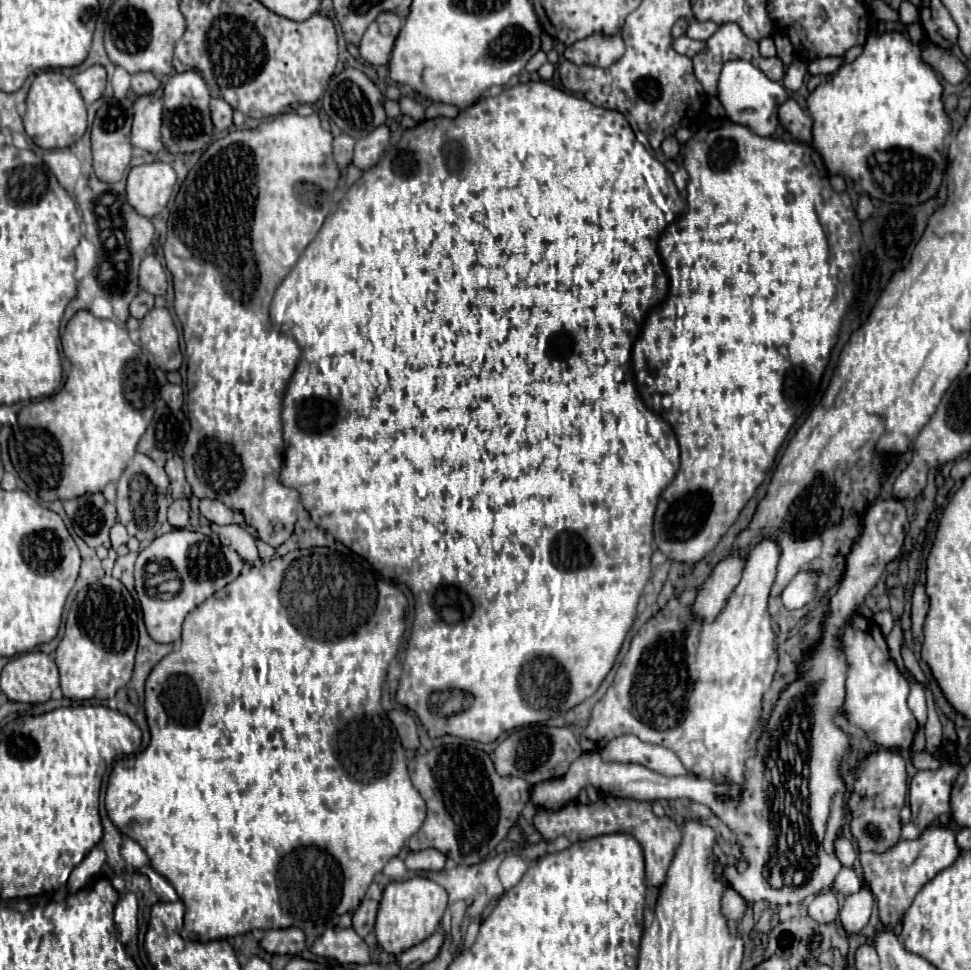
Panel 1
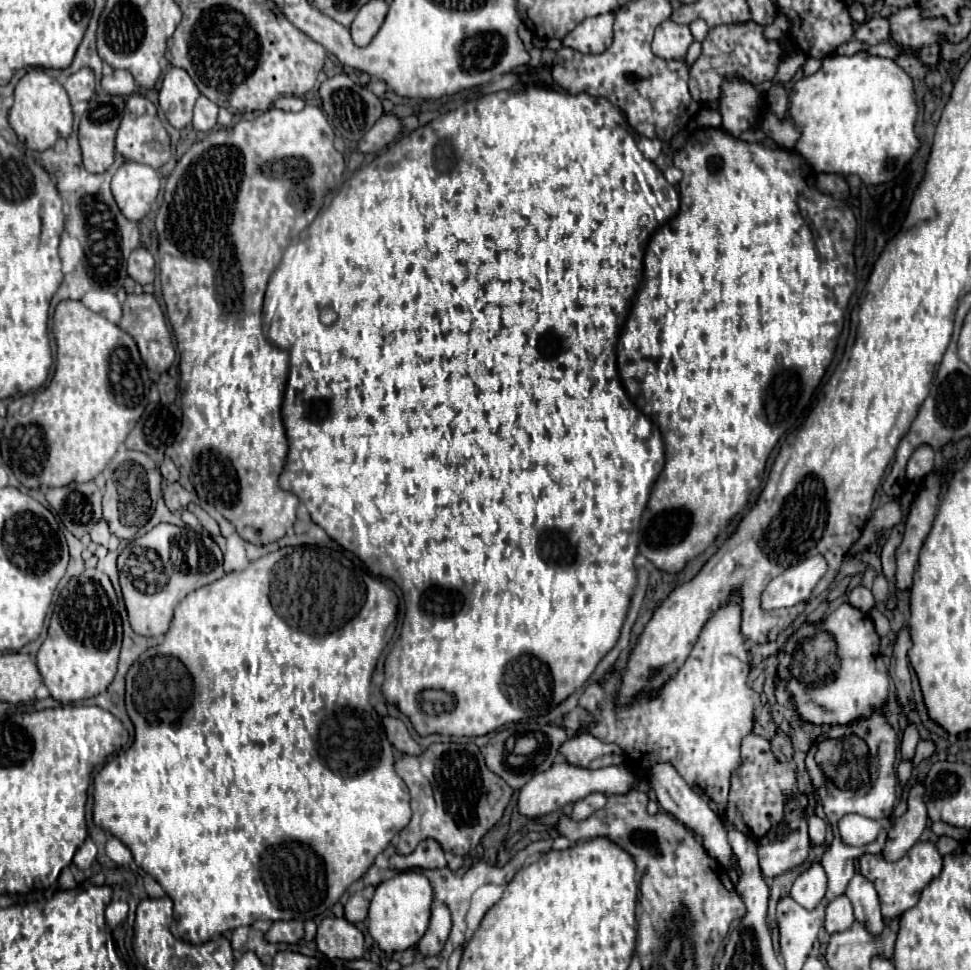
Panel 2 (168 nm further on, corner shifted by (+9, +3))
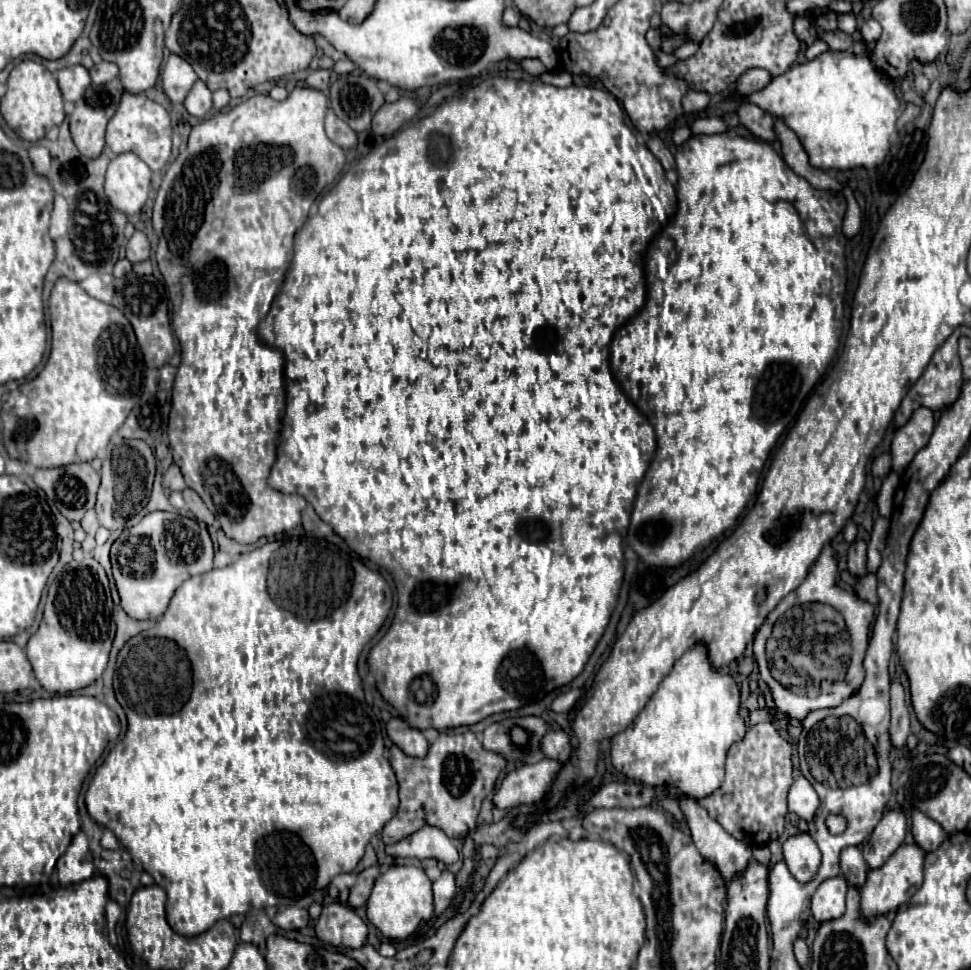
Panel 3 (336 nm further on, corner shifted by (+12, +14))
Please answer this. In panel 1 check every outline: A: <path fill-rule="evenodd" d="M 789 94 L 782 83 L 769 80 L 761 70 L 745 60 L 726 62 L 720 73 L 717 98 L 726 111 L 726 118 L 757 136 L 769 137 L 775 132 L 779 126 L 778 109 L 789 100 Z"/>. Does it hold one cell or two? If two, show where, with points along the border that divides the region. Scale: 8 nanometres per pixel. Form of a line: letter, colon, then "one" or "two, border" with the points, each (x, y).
A: one

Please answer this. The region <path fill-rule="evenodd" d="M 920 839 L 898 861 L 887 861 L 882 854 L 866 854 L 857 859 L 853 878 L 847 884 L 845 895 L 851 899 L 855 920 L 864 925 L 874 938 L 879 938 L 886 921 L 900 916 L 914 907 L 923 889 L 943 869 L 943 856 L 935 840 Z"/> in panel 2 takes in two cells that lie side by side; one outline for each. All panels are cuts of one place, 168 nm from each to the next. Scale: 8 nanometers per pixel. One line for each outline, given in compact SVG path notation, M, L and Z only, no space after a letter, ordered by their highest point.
M920 839L898 861L887 861L882 854L866 854L857 859L856 870L871 881L880 901L880 911L885 921L900 916L914 907L923 889L943 869L943 856L939 854L935 840Z
M855 870L844 894L851 899L855 920L864 925L872 937L879 938L886 921L882 917L879 896L871 881Z

